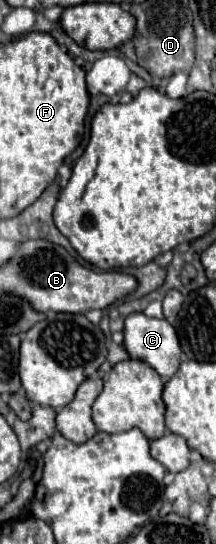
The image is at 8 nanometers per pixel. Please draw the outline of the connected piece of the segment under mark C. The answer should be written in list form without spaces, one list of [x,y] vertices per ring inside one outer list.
[[[133,313],[125,319],[125,349],[129,357],[149,363],[163,379],[171,379],[181,363],[181,345],[173,325],[165,319],[153,319],[145,313]]]

